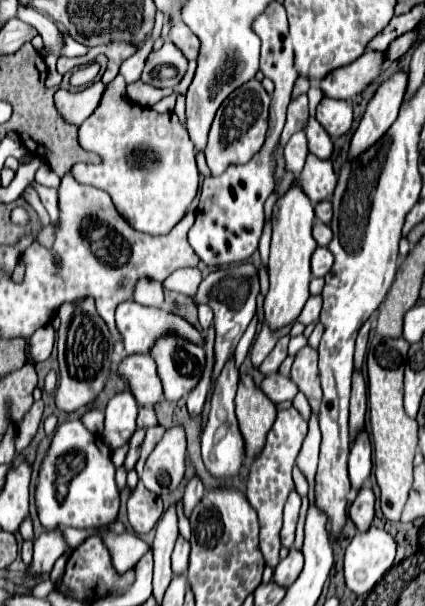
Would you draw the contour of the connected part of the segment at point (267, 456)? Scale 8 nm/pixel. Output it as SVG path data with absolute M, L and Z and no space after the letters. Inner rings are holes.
M296 408L278 410L278 418L276 418L272 430L268 432L266 446L260 452L260 456L252 462L248 482L246 482L246 496L252 504L252 508L258 512L258 520L260 520L260 550L264 554L266 564L272 568L280 560L278 552L280 552L282 508L284 508L284 502L286 502L290 490L294 490L292 466L294 466L294 460L296 460L300 446L304 442L306 430L308 430L306 420L300 416L300 412Z

